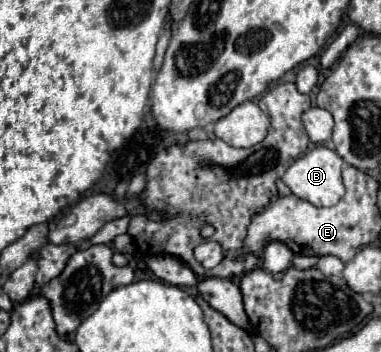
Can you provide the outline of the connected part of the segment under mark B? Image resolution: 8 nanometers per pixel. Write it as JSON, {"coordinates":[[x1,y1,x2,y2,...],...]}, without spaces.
{"coordinates":[[313,146,307,154,299,156,283,174,283,182,289,186,289,190,301,198,311,202,313,206,333,206,341,200,345,188,341,182,341,166,343,160,337,156,335,150,327,146]]}

